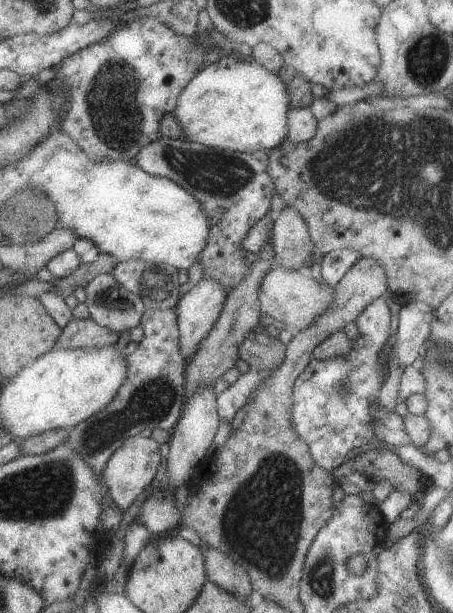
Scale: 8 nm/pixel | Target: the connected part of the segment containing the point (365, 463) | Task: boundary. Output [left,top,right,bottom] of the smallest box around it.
[333,448,431,497]

